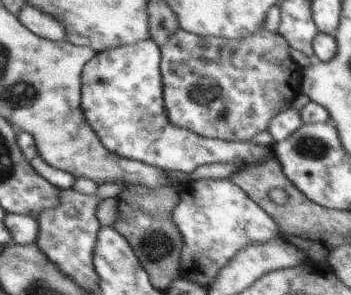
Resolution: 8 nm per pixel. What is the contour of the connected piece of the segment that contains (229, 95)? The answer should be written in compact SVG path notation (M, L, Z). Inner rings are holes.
M178 27L164 42L158 44L160 51L160 62L158 68L161 74L162 86L165 88L164 98L166 118L175 126L180 127L181 129L186 129L187 131L192 131L193 133L203 136L204 138L215 138L231 141L247 140L251 139L251 137L258 132L261 133L261 131L268 131L270 119L281 112L281 109L288 109L289 103L293 101L293 97L300 94L299 67L297 67L297 65L291 61L291 57L289 57L289 46L290 45L286 42L286 39L277 31L272 32L265 30L264 32L257 32L256 34L247 34L245 37L241 37L241 39L227 39L222 37L195 35L194 33L186 32L184 29ZM217 67L221 67L221 71L229 71L229 75L227 75L227 77L229 77L229 81L225 81L223 85L219 85L219 93L213 97L213 101L209 101L209 103L205 103L205 105L195 103L195 101L189 97L189 87L193 87L193 85L195 85L195 75L205 75L205 73L209 73L207 69L217 69ZM295 67L297 67L297 87L295 87L295 85L291 85L291 83L287 85L287 75L289 75L291 71L295 71Z

